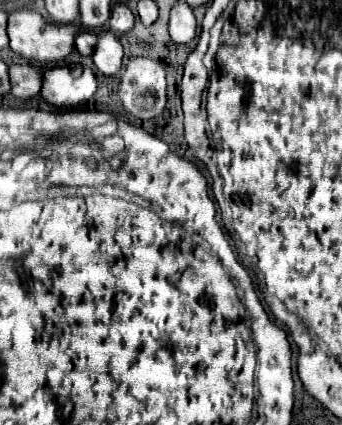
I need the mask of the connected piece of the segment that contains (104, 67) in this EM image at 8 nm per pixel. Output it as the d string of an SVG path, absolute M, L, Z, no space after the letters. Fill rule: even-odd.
M99 32L99 42L93 52L93 62L97 70L105 76L115 76L121 70L123 60L123 46L119 44L117 36L111 32Z

